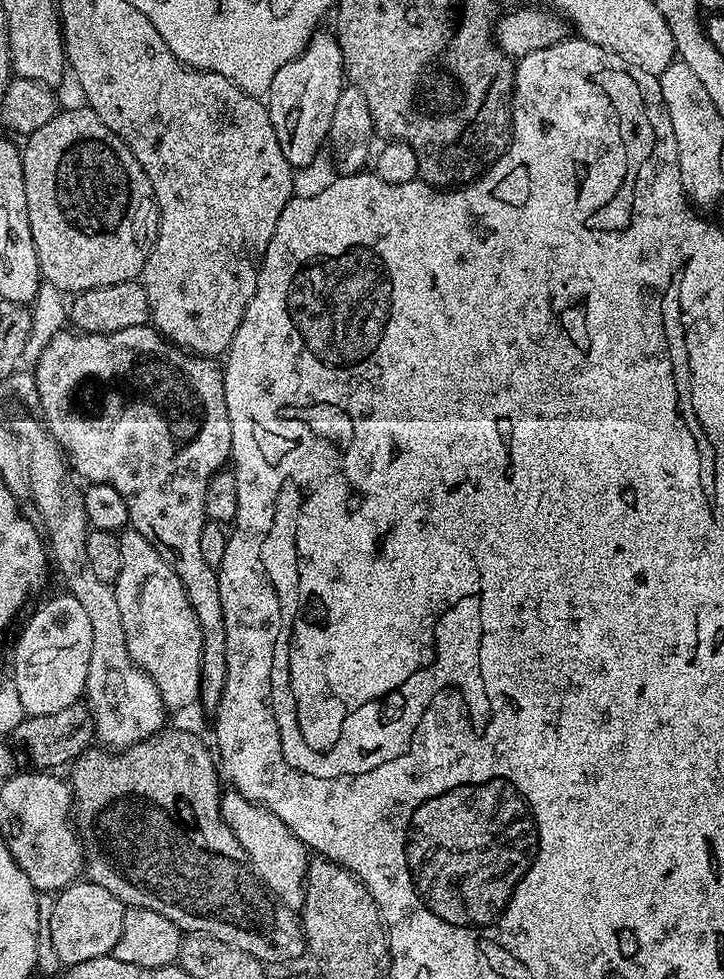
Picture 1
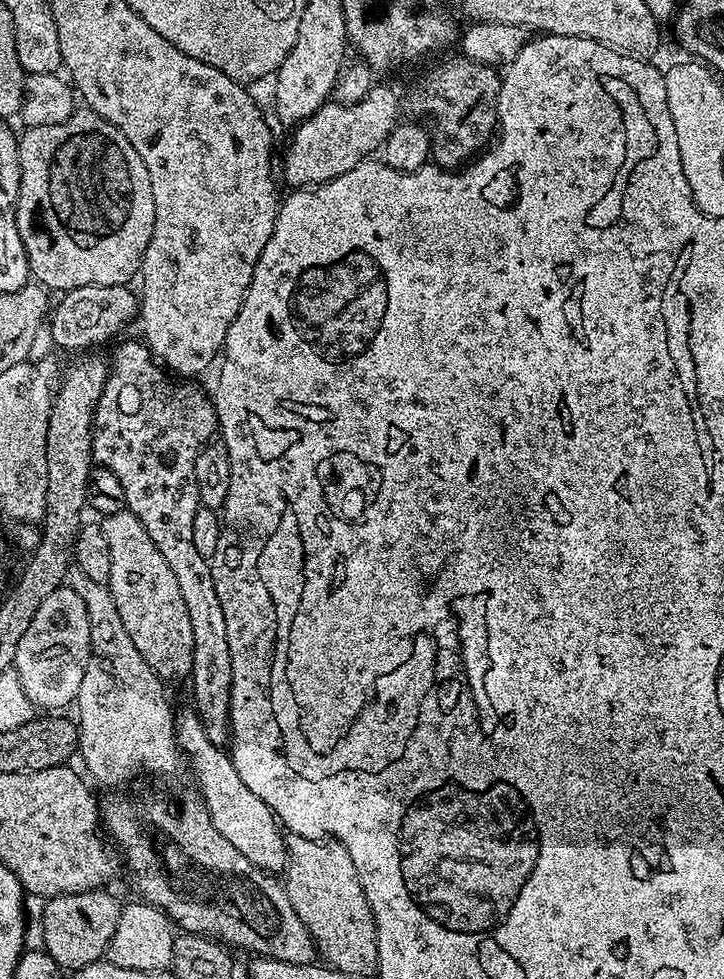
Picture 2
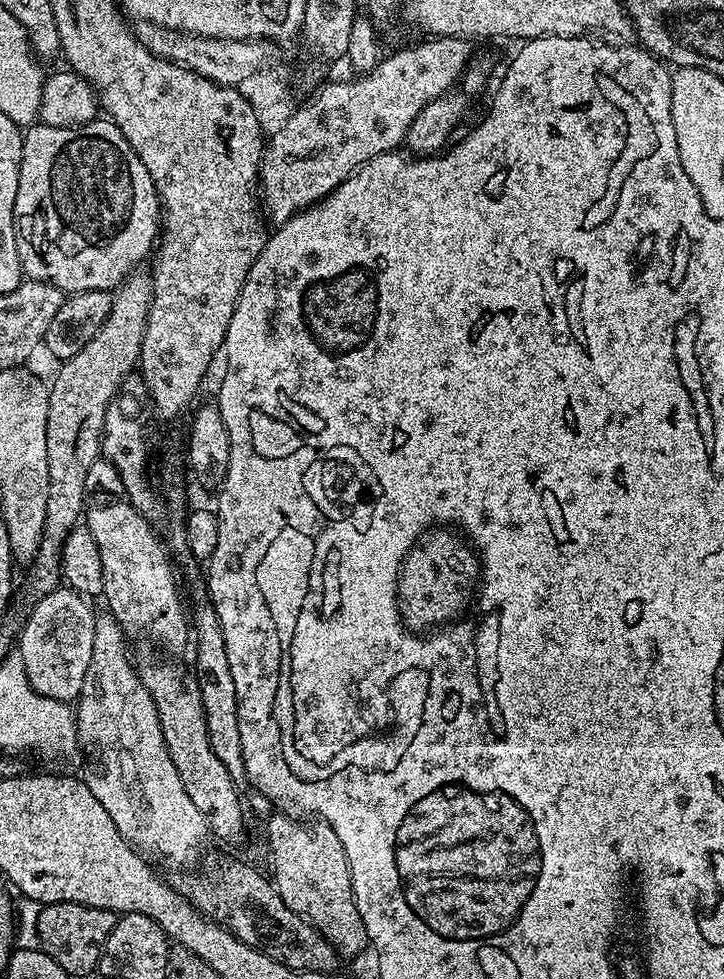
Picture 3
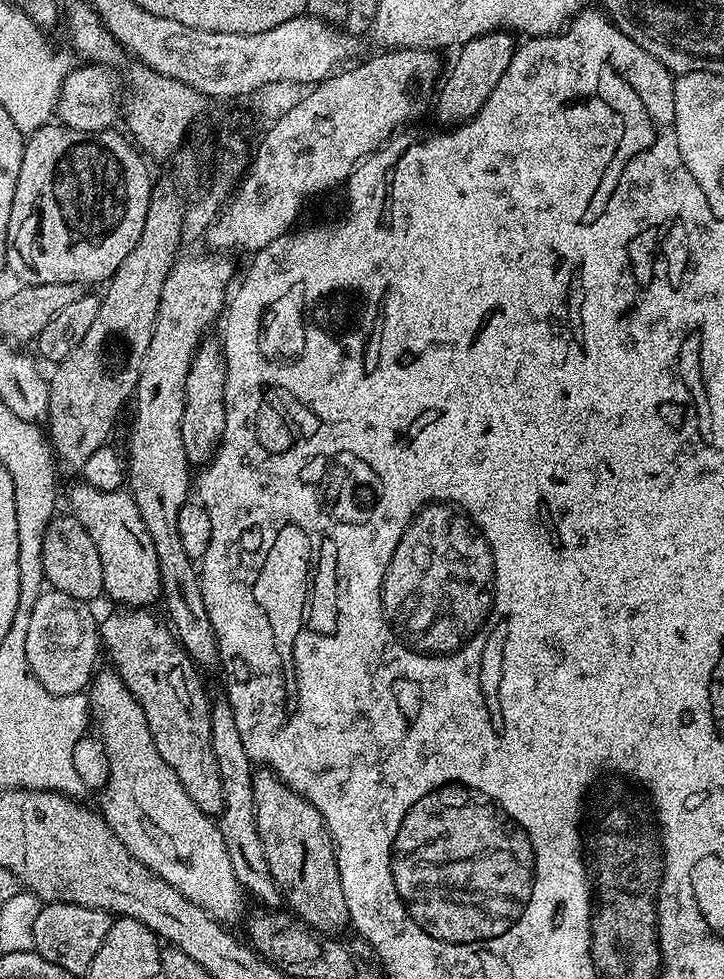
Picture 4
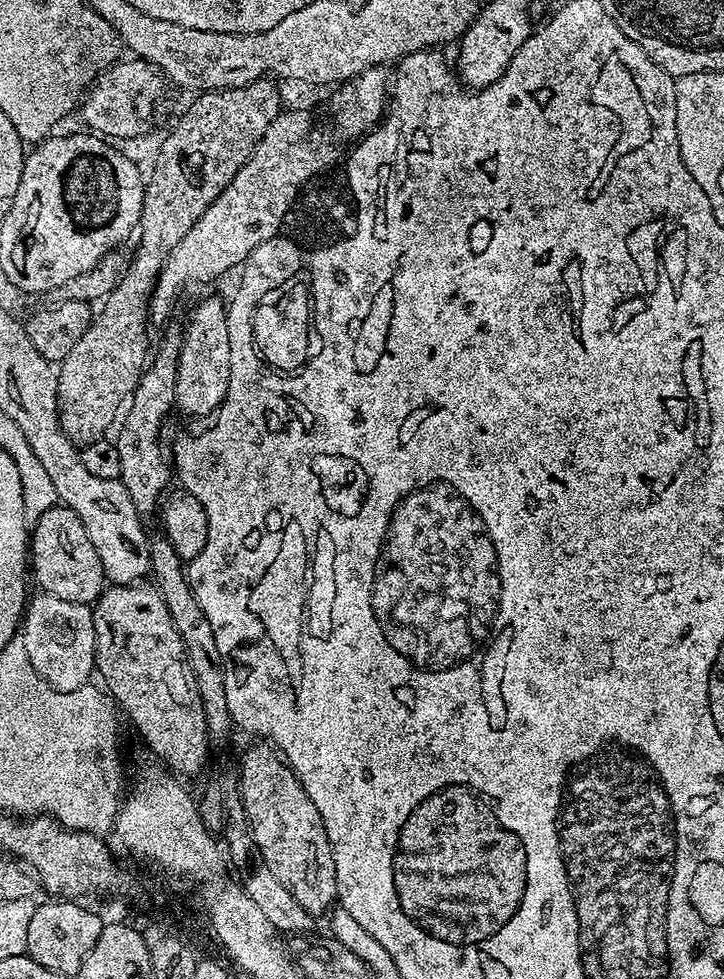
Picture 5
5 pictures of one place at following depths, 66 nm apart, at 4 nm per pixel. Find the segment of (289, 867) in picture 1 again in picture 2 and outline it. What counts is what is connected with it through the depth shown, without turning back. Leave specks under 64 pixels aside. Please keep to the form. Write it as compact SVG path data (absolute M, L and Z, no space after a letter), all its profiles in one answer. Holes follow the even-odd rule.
M187 711L176 716L176 742L183 759L185 756L196 771L195 787L214 822L214 830L218 830L218 834L222 834L222 838L226 838L230 846L234 846L234 850L238 850L238 854L242 854L242 858L249 860L257 870L265 874L283 873L288 867L288 840L283 836L280 821L272 808L266 806L246 782L242 782L238 770L234 770L231 755L206 738L206 730L202 730L202 722L195 711Z

